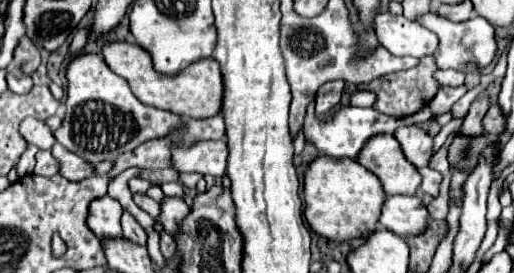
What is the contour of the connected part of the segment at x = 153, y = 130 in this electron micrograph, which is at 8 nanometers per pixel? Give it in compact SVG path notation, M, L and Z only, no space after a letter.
M85 53L75 57L67 67L67 81L67 115L63 125L55 131L55 139L89 163L113 161L121 153L133 151L151 139L167 137L183 125L179 115L141 103L131 93L129 83L115 75L101 55Z

